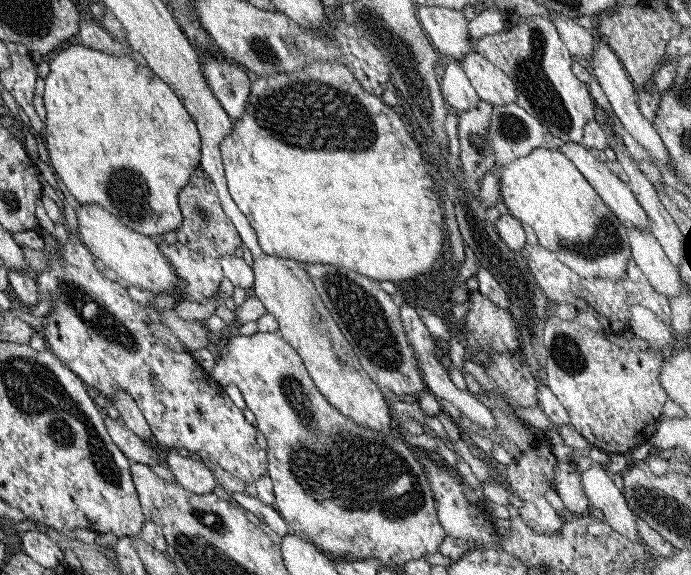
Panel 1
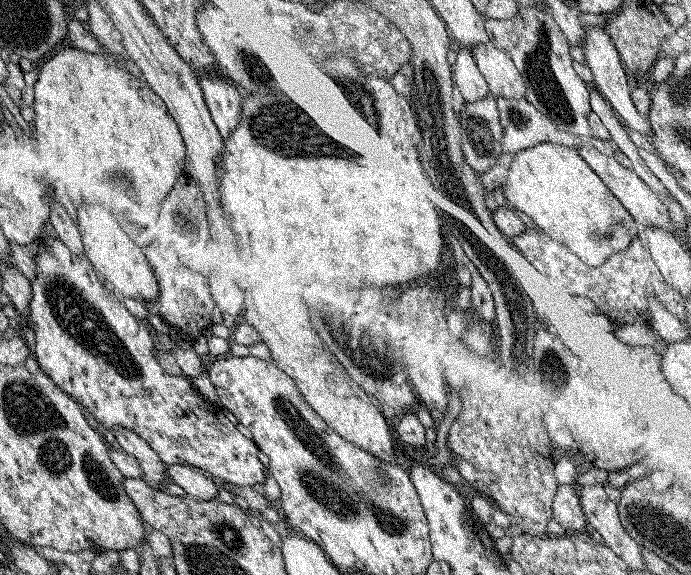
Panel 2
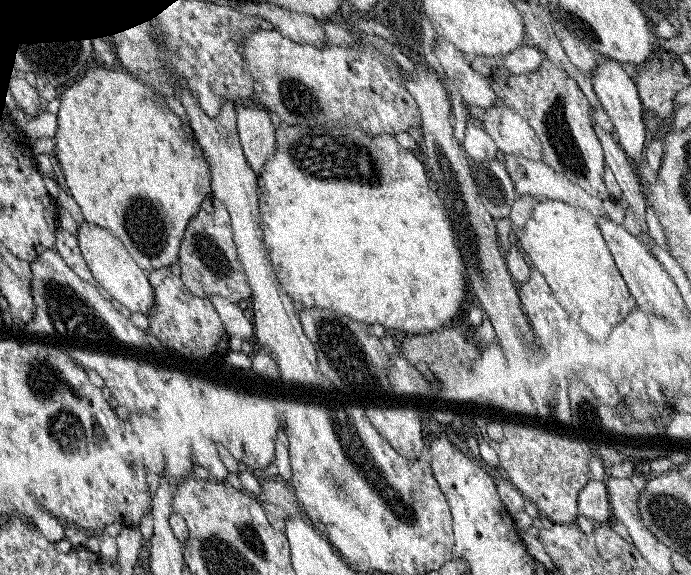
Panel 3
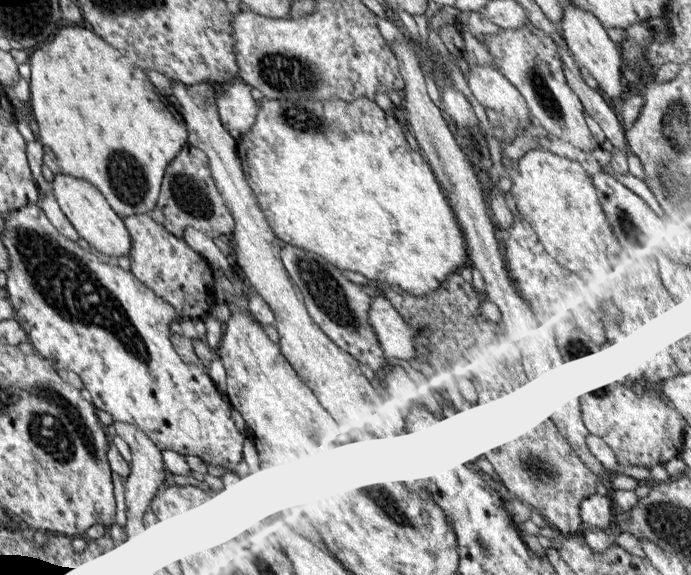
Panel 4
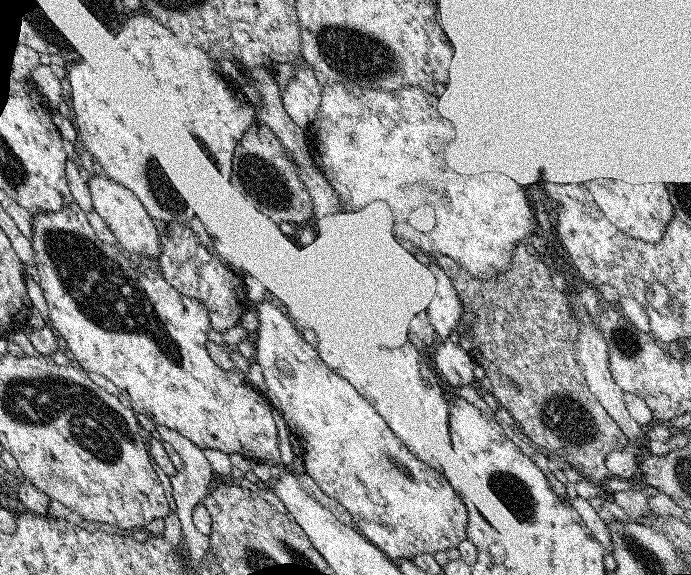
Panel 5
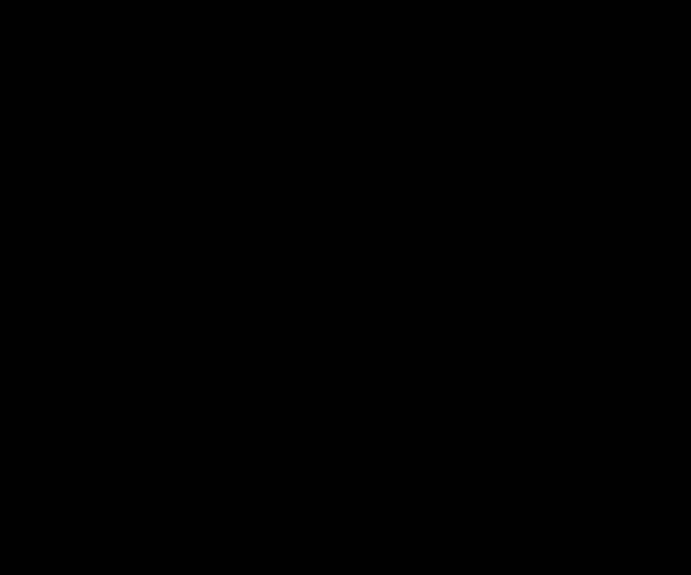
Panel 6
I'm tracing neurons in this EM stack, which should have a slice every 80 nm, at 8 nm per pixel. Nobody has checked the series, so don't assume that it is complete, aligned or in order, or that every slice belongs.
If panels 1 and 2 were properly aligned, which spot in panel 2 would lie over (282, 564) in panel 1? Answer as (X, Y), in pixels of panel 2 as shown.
(287, 569)

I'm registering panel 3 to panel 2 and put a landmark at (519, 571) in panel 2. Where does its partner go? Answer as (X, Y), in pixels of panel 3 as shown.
(540, 562)

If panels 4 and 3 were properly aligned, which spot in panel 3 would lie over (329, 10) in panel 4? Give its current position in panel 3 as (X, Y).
(358, 48)

